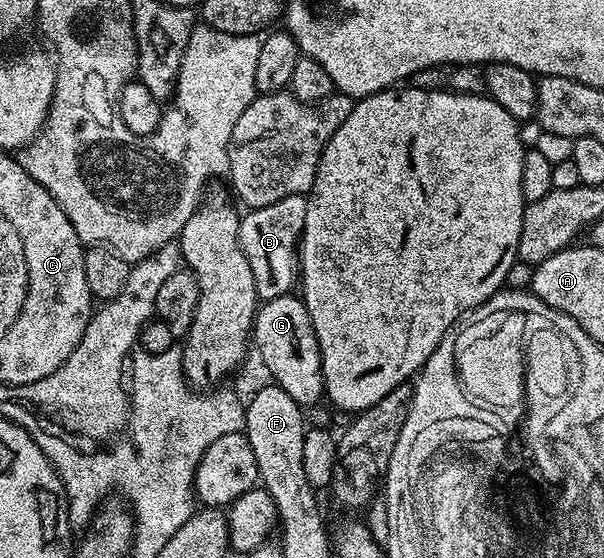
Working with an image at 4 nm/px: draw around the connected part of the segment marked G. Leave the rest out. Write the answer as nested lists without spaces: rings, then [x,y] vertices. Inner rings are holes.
[[[296,295],[275,297],[263,302],[256,310],[254,349],[260,352],[264,365],[275,384],[290,395],[301,407],[309,407],[325,396],[324,368],[320,358],[318,339],[303,300]]]

